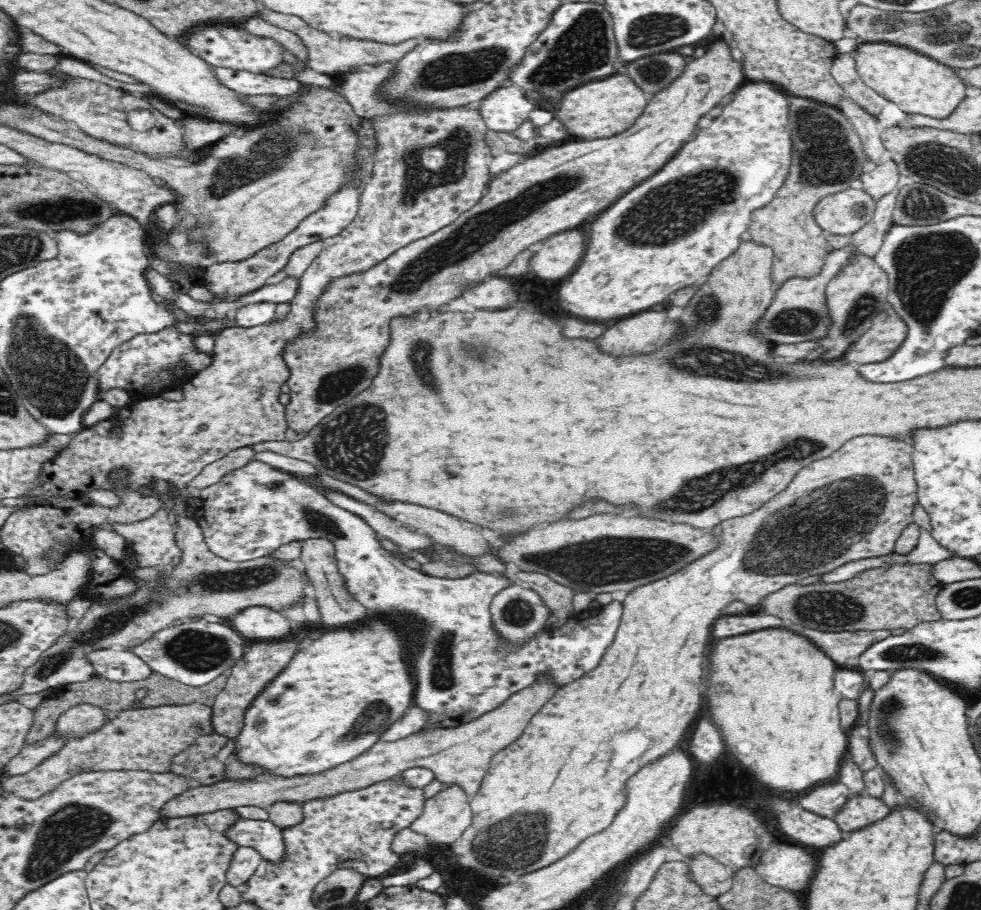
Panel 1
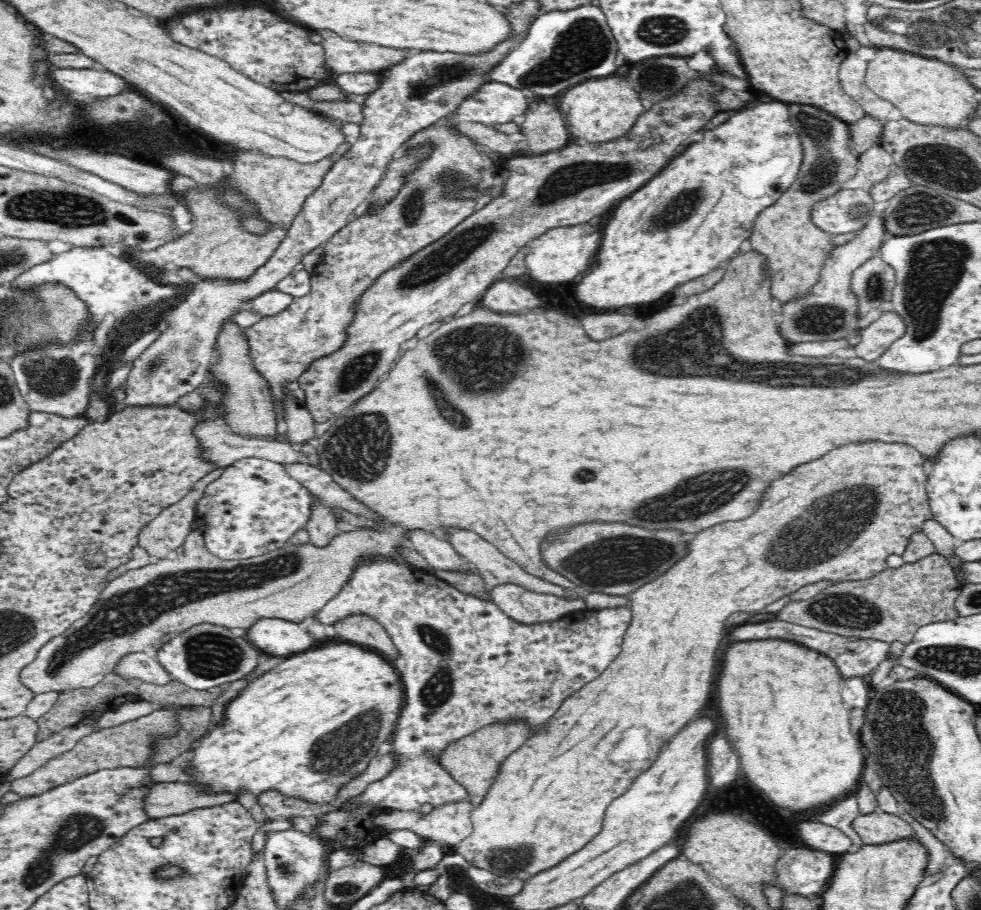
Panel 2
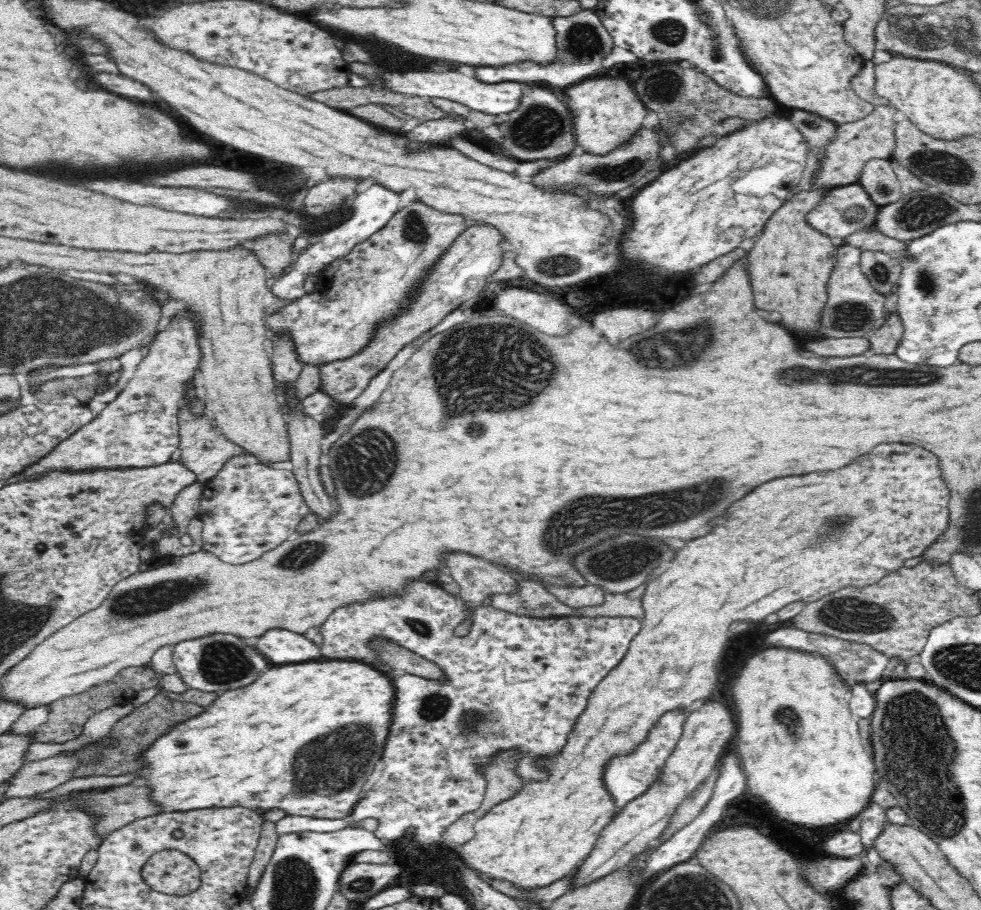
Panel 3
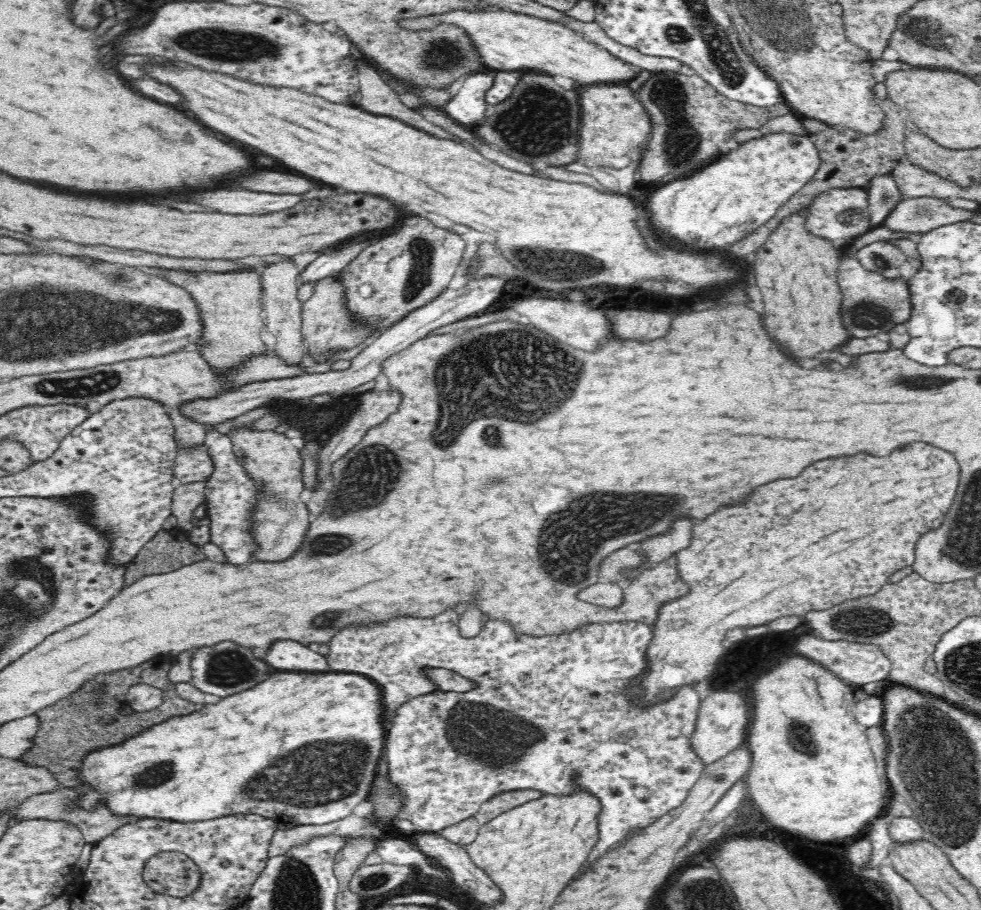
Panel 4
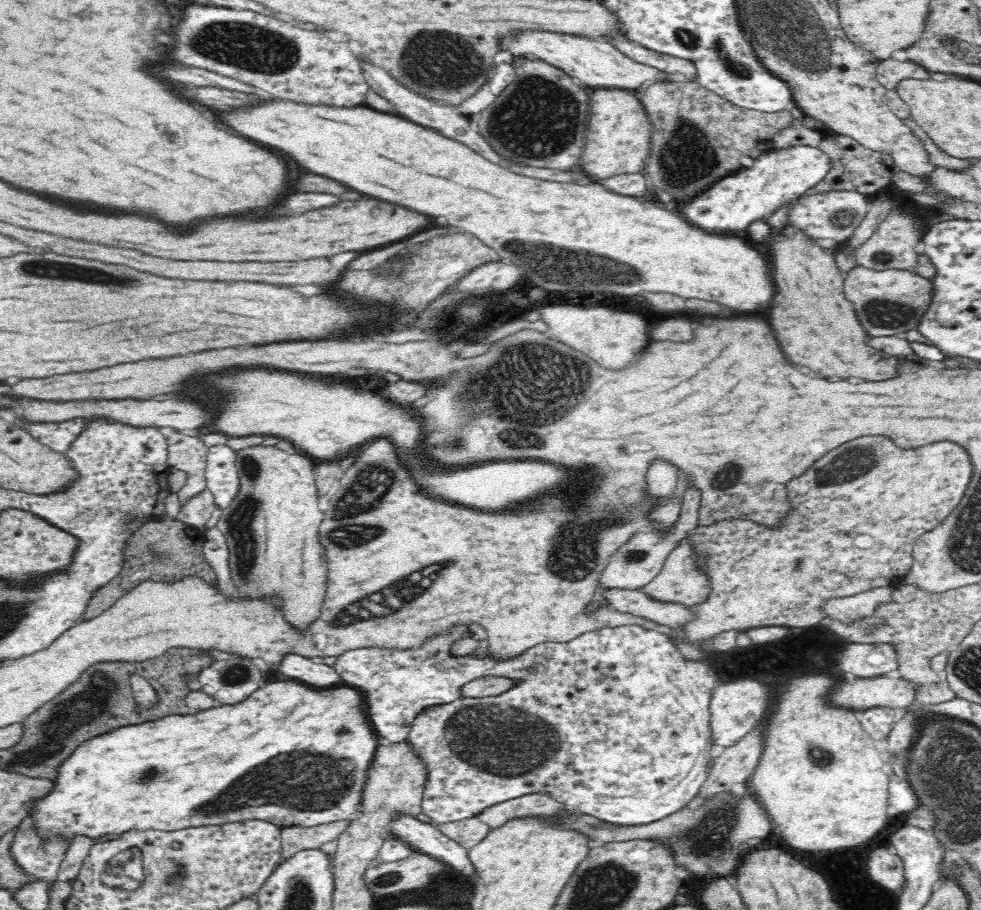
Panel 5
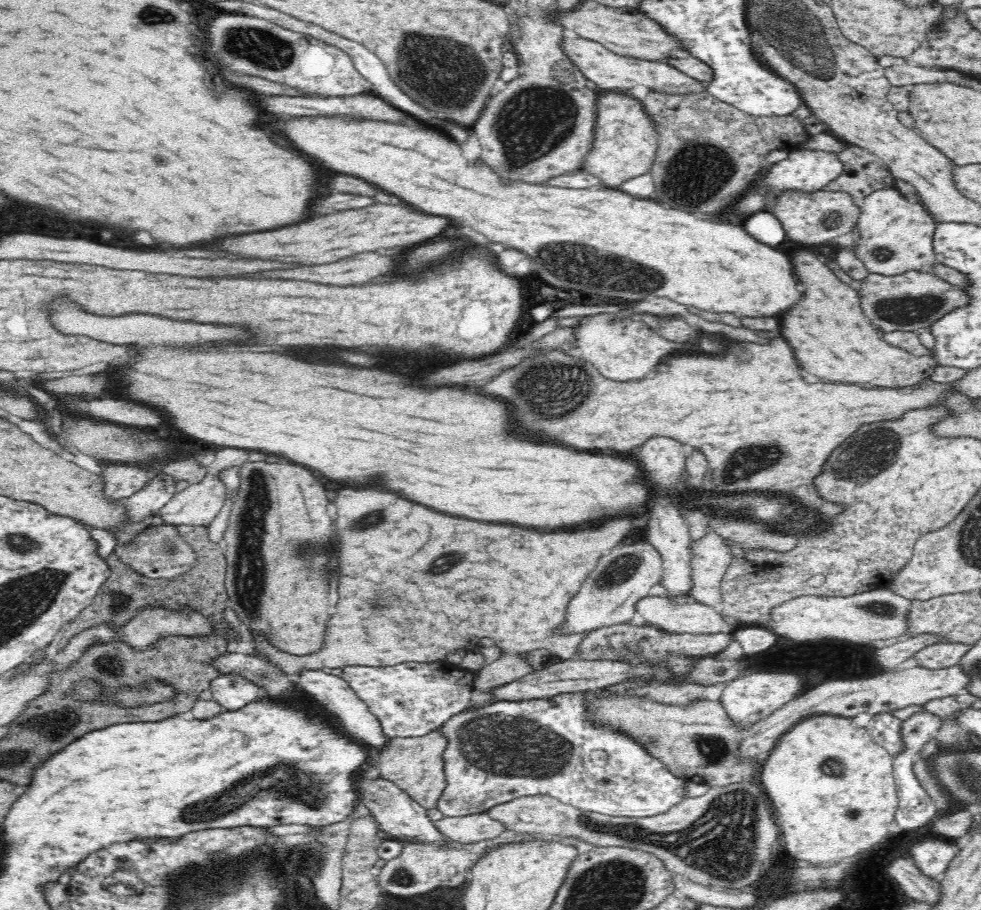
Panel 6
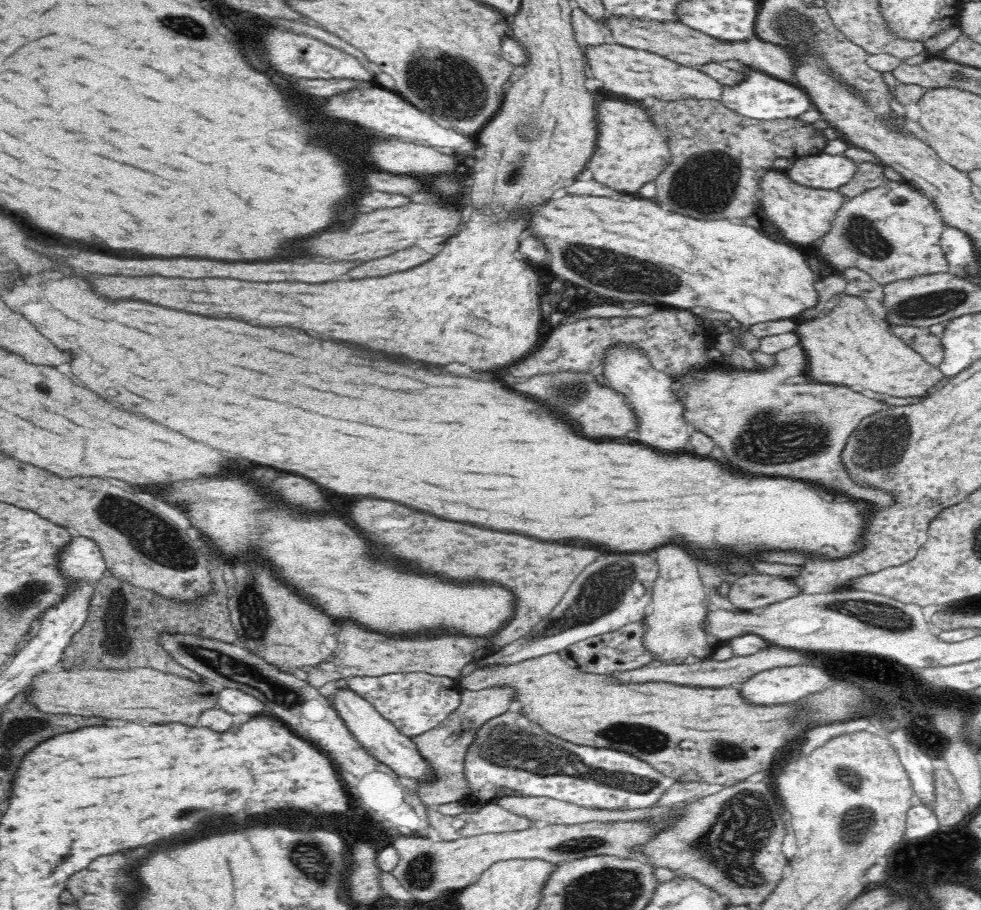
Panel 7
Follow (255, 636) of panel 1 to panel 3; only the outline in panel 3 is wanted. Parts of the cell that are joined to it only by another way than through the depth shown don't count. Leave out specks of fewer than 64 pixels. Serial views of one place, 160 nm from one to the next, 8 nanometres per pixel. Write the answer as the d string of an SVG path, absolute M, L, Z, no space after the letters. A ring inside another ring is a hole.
M268 630L254 646L259 653L277 665L310 662L323 658L320 647L304 635L288 632L288 630Z

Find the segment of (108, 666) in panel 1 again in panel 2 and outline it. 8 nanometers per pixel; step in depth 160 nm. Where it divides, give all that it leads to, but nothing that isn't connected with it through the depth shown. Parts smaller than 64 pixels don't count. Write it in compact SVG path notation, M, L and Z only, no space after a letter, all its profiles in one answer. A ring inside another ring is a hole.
M151 651L132 653L121 658L115 670L124 678L140 678L144 683L168 686L172 678Z

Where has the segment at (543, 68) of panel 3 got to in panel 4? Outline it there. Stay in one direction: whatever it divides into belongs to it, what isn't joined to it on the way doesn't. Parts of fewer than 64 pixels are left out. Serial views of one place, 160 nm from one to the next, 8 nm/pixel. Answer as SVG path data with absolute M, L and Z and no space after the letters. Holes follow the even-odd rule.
M495 72L472 74L464 80L458 94L447 101L442 108L450 118L464 126L474 126L484 119L486 92L493 86Z

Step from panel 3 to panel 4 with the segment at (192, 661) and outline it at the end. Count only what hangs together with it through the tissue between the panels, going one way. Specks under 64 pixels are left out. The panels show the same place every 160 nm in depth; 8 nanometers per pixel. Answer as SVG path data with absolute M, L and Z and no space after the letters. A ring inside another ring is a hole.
M222 641L217 645L194 651L190 663L192 669L191 684L198 691L220 697L220 699L228 698L228 696L233 696L238 692L245 692L248 688L254 688L271 675L269 664L254 657L252 649L230 641Z

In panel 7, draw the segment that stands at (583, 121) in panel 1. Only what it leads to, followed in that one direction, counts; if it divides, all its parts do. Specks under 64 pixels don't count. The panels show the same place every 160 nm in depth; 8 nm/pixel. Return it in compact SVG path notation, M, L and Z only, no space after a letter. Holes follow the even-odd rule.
M602 100L598 104L598 144L587 162L593 178L618 192L636 194L644 185L658 178L658 174L670 164L670 148L664 137L658 134L643 106L632 106L618 100Z

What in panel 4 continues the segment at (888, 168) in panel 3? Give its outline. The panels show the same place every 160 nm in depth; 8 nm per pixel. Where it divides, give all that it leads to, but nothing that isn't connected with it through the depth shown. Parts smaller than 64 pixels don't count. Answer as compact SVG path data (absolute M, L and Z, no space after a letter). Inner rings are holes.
M876 175L866 189L868 193L868 225L873 229L884 225L886 218L903 198L892 175Z

